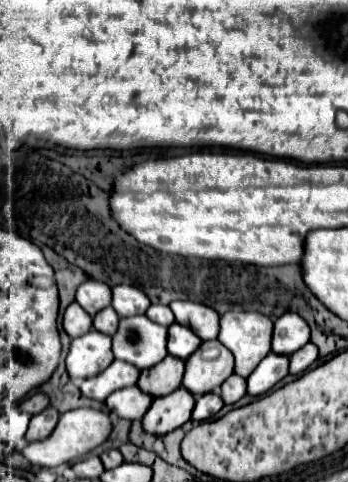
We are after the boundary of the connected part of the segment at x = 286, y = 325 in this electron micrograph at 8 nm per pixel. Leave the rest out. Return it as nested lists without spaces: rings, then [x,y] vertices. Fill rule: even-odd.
[[[287,313],[275,321],[273,353],[291,355],[297,349],[301,349],[305,343],[309,343],[309,325],[303,323],[299,315]]]

